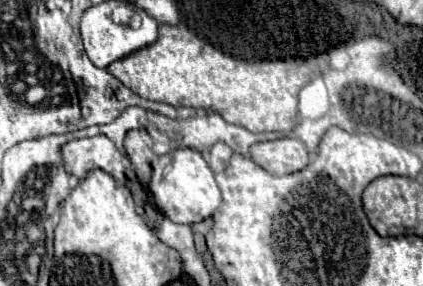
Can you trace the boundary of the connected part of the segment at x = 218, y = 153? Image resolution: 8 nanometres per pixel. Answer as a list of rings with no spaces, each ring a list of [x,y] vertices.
[[[215,143],[213,149],[209,151],[209,167],[211,167],[211,171],[213,173],[223,171],[227,167],[231,155],[233,155],[233,151],[225,143]]]

